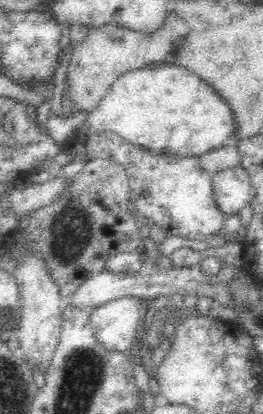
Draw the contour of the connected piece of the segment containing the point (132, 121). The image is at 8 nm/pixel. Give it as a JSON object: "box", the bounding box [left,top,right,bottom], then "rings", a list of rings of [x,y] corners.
{"box":[87,63,237,158],"rings":[[[175,63],[156,64],[126,72],[120,76],[105,93],[105,96],[89,112],[87,124],[94,132],[110,130],[120,135],[126,142],[143,147],[149,153],[173,158],[199,157],[215,148],[235,144],[237,138],[237,116],[233,107],[215,92],[215,88],[203,78],[191,74],[187,68]]]}

